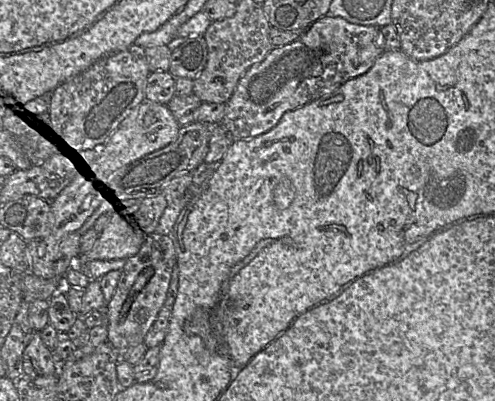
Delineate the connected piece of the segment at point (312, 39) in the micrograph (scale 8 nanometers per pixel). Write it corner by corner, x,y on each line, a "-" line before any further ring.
322,16
321,18
313,22
307,29
305,29
296,40
278,48
273,48
261,62
254,64
247,69
247,71
238,81
232,95
226,101
225,114
221,123
219,124
223,125
231,133
234,140
257,137
273,128
286,112
292,111
307,103
324,97
334,90
338,89
346,81
366,73
384,51
384,37
379,27
372,25
354,24
339,16

